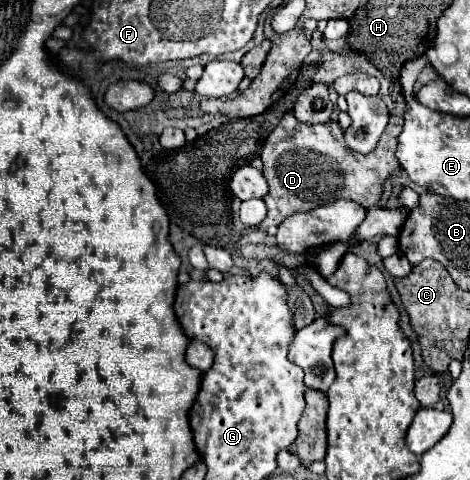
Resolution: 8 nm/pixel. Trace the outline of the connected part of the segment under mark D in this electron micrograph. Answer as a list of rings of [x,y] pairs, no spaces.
[[[286,112],[280,124],[266,138],[262,148],[264,174],[270,182],[270,192],[264,202],[268,206],[268,216],[258,226],[266,232],[270,226],[282,224],[284,218],[296,212],[308,212],[324,204],[332,204],[340,198],[354,200],[364,208],[378,204],[382,194],[382,184],[394,174],[400,174],[400,164],[394,156],[396,140],[402,132],[404,118],[390,116],[388,126],[370,154],[358,154],[348,148],[344,140],[344,130],[338,122],[328,124],[302,124],[292,112]]]

